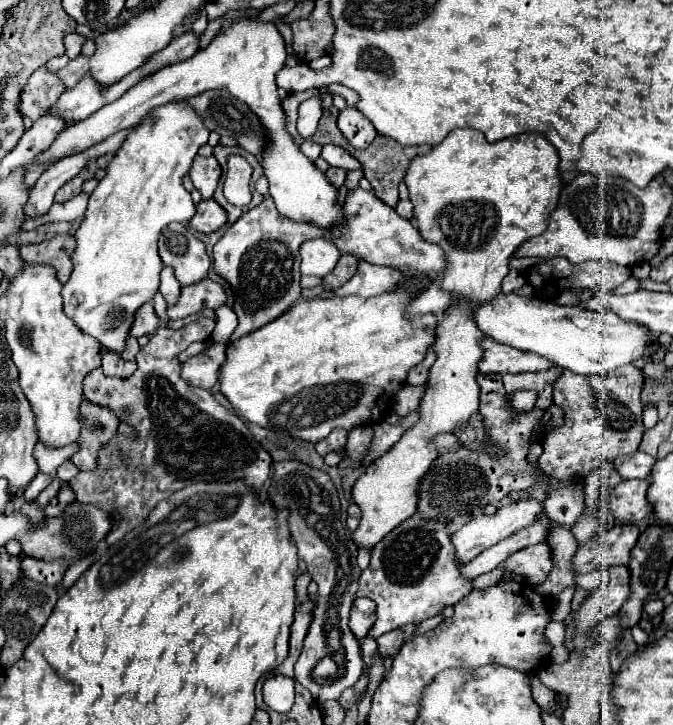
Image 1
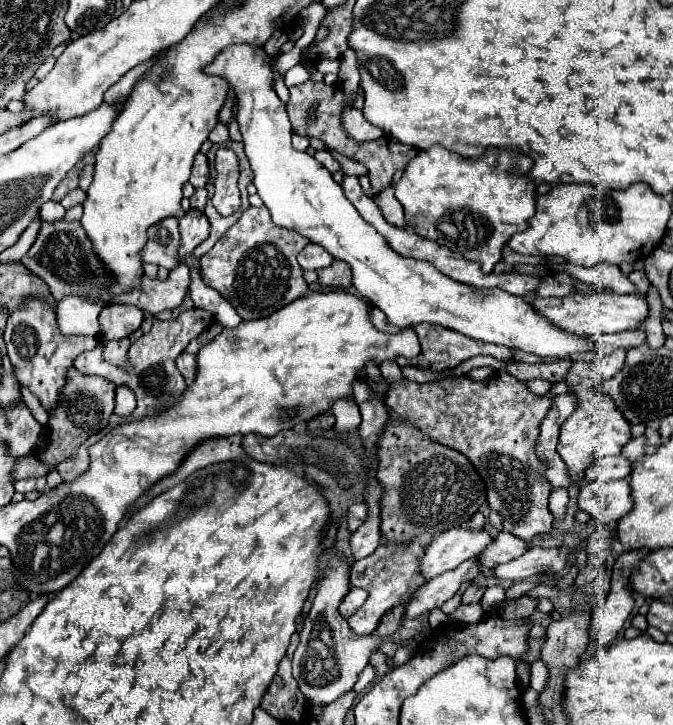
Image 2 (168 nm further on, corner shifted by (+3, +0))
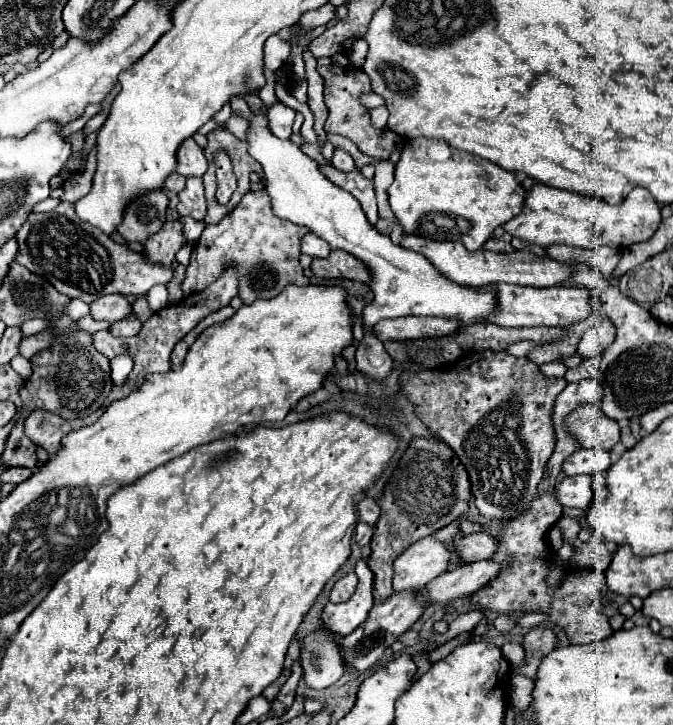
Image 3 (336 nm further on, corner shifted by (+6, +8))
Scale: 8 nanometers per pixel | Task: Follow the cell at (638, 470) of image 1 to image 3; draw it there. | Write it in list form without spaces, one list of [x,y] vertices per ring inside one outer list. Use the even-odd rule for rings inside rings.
[[[580,447],[576,453],[570,455],[570,459],[564,461],[562,471],[566,475],[596,475],[596,473],[606,473],[612,465],[610,453],[608,451],[596,451],[596,449],[584,449]]]

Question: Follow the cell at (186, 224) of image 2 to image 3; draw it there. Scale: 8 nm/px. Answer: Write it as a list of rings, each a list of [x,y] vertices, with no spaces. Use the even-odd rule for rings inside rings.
[[[180,219],[166,221],[164,227],[150,241],[146,241],[146,247],[144,247],[146,257],[148,257],[148,261],[158,261],[160,265],[176,267],[178,265],[176,253],[184,243],[186,243],[186,239],[184,239]]]

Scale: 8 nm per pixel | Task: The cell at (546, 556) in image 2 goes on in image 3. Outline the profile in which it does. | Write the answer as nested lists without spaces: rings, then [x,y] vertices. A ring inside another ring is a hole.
[[[486,559],[476,563],[466,563],[454,571],[446,571],[426,587],[426,599],[428,603],[450,603],[452,599],[464,597],[468,593],[474,593],[486,583],[490,583],[498,573],[502,565],[498,561]]]

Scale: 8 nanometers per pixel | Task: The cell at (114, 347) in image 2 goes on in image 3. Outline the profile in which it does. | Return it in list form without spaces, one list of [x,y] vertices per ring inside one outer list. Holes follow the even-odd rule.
[[[132,313],[130,317],[126,317],[124,321],[118,321],[118,323],[114,323],[112,327],[110,327],[110,333],[114,335],[114,337],[132,337],[132,335],[136,335],[138,331],[140,331],[140,327],[142,327],[142,323],[136,319],[136,315]]]

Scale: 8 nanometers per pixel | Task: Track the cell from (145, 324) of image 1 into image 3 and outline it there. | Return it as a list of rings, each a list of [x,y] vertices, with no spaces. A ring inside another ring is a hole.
[[[106,295],[98,301],[94,301],[90,305],[90,309],[92,309],[92,317],[96,321],[108,321],[110,325],[122,321],[124,317],[128,317],[132,313],[132,305],[124,295]]]

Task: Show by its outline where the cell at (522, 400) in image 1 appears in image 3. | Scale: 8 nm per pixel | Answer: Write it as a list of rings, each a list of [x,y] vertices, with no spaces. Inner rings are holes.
[[[546,363],[546,365],[540,365],[540,371],[546,377],[564,377],[566,367],[564,367],[564,363]]]

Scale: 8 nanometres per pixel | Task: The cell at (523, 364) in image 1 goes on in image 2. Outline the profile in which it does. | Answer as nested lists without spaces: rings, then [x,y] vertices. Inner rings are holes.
[[[421,323],[421,325],[415,325],[413,327],[417,337],[419,337],[419,345],[421,345],[421,353],[409,361],[405,357],[397,357],[395,361],[403,367],[403,365],[421,365],[421,367],[433,367],[433,369],[451,369],[451,367],[457,367],[459,363],[475,357],[475,355],[491,355],[495,359],[507,359],[507,361],[513,361],[511,357],[511,349],[507,347],[501,347],[501,345],[493,345],[493,343],[485,343],[485,341],[477,341],[477,339],[471,339],[471,337],[465,337],[453,329],[445,329],[441,325],[429,325],[429,323]]]

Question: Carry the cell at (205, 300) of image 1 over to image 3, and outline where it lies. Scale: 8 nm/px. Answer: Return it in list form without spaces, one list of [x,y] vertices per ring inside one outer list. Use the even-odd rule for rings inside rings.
[[[66,201],[50,213],[32,213],[28,217],[18,231],[16,261],[28,271],[50,281],[60,293],[78,297],[84,303],[92,303],[110,293],[142,297],[154,285],[168,285],[174,277],[174,269],[148,263],[142,253],[134,253],[128,247],[114,243],[100,229],[80,221],[74,205]]]

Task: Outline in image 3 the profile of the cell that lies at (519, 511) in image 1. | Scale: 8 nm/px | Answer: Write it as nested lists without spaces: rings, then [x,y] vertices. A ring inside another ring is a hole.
[[[424,537],[410,545],[394,563],[394,591],[418,589],[434,577],[448,571],[454,549],[440,543],[436,537]]]

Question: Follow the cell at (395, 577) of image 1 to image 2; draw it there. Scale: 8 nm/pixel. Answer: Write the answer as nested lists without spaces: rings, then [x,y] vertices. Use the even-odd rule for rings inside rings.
[[[411,541],[409,545],[393,545],[393,543],[381,543],[373,555],[359,559],[351,567],[351,585],[361,587],[369,593],[363,607],[347,619],[349,627],[357,635],[371,635],[377,627],[377,621],[395,605],[407,603],[411,595],[425,583],[425,579],[419,575],[419,557],[425,553],[425,547],[419,541]]]

